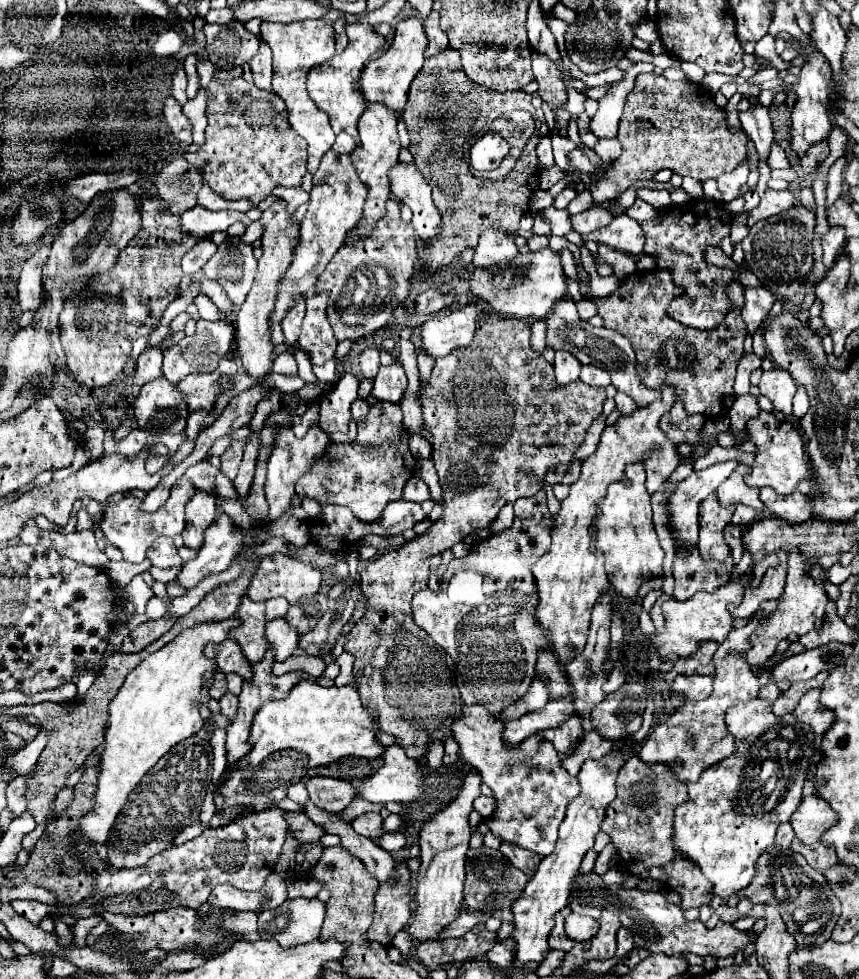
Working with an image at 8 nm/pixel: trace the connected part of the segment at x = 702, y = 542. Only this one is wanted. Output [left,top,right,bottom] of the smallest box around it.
[699,494,733,562]

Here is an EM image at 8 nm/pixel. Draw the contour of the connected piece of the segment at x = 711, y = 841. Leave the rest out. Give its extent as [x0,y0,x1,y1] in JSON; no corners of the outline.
[673,698,813,902]

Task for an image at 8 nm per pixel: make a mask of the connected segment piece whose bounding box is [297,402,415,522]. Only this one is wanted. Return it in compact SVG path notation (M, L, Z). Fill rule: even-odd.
M375 402L373 406L381 406L381 410L389 410L389 432L385 444L389 446L375 446L363 444L361 440L347 442L347 444L329 444L325 456L309 470L309 474L301 476L297 482L297 494L309 496L321 502L323 506L339 504L353 510L353 514L363 522L375 522L381 518L383 508L399 500L403 496L403 486L415 474L415 458L409 450L409 432L403 426L401 406L393 402Z

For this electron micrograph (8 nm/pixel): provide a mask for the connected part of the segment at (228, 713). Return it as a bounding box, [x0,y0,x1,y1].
[219,692,237,722]

